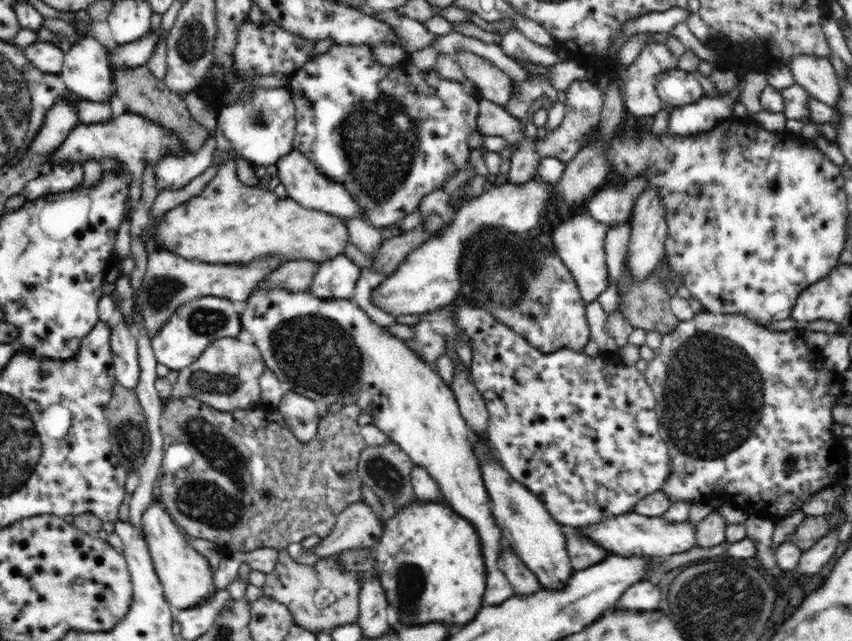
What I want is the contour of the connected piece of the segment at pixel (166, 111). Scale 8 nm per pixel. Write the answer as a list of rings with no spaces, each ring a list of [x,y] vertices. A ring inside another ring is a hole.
[[[146,65],[134,68],[134,70],[114,70],[113,81],[115,94],[120,97],[128,112],[142,115],[170,129],[182,141],[184,151],[196,152],[206,142],[209,136],[206,127],[192,118],[182,101],[182,95],[172,93],[166,83],[154,77]]]

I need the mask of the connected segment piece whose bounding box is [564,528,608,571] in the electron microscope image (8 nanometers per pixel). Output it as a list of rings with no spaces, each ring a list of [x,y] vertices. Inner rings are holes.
[[[572,528],[564,529],[564,537],[566,538],[565,547],[574,571],[588,568],[608,554],[604,547],[593,543],[592,540],[587,540]]]

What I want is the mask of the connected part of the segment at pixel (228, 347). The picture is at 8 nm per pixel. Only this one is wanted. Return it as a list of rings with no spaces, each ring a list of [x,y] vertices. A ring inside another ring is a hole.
[[[236,337],[216,339],[194,362],[178,371],[171,396],[161,398],[161,409],[164,409],[168,401],[184,397],[194,397],[219,412],[257,408],[262,404],[259,380],[265,368],[256,345],[246,344]]]

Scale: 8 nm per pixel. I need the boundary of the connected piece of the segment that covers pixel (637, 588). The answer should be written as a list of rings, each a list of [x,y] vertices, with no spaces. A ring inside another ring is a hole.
[[[642,579],[629,586],[616,602],[616,609],[656,611],[660,604],[660,588],[654,580]]]

